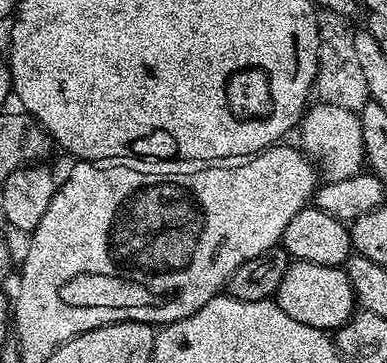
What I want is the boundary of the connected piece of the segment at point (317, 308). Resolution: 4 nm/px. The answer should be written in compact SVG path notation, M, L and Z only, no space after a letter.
M298 261L292 262L285 277L281 277L281 285L275 290L273 302L285 309L293 321L301 321L301 325L309 325L328 333L342 327L357 310L355 290L343 267Z

